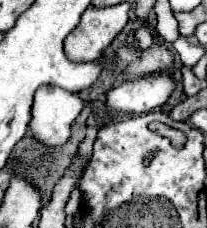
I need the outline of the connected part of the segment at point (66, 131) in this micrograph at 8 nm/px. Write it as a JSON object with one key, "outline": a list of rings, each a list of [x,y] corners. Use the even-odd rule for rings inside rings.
{"outline":[[[41,86],[33,102],[33,138],[51,150],[63,148],[71,138],[71,124],[83,108],[85,102],[79,96],[57,86]]]}

